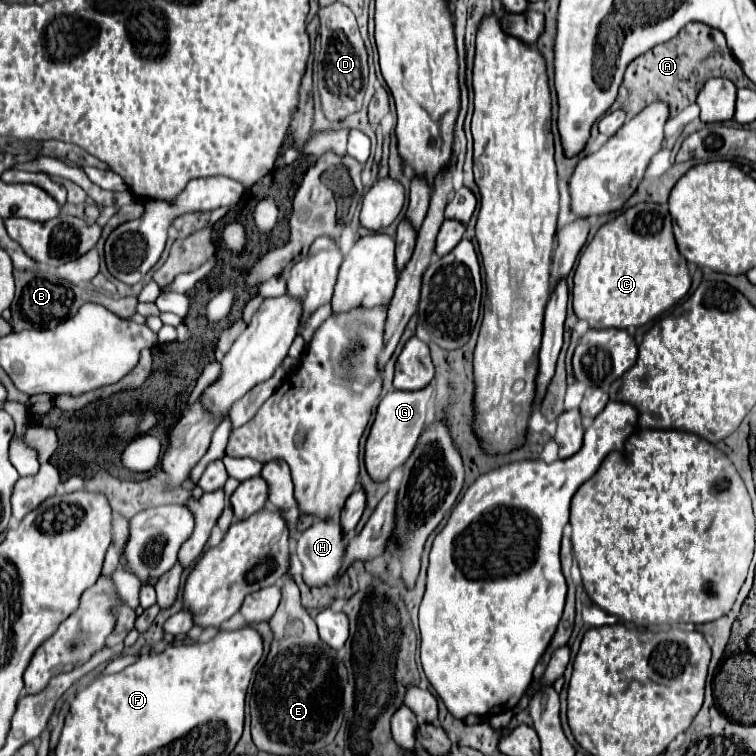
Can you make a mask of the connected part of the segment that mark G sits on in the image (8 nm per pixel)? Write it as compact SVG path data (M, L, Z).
M426 386L424 390L418 390L418 392L392 390L380 400L374 424L370 428L370 434L368 434L368 440L364 446L364 466L374 482L384 482L394 468L402 466L408 460L408 456L414 450L418 436L426 424L426 408L428 408L430 394L432 394L430 386Z

